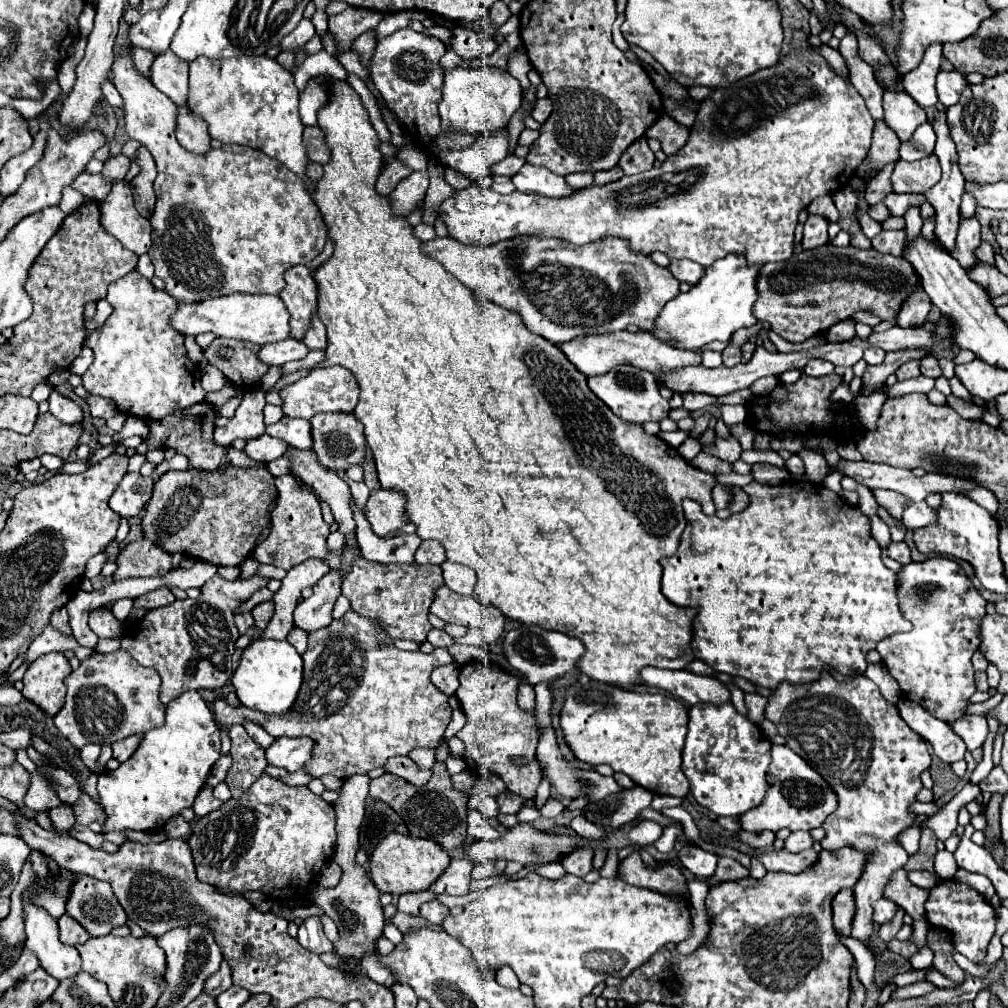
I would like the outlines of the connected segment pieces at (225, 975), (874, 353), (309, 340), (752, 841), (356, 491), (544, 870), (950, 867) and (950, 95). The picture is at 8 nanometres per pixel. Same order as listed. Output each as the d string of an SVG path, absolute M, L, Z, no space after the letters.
M223 962L221 968L213 976L209 976L203 992L209 996L217 996L217 994L225 992L225 988L229 988L229 986L231 986L231 972L229 972L229 964Z
M867 348L863 360L869 364L869 366L875 366L875 364L881 364L885 360L885 352L881 352L881 348Z
M317 314L311 316L311 326L305 332L303 342L311 350L325 350L325 326L321 324L321 320L319 320Z
M741 830L739 840L749 844L755 850L761 850L761 848L771 848L773 846L775 834L773 832L747 832L747 830Z
M337 470L337 476L341 476L341 480L351 488L351 494L353 494L357 506L359 506L361 510L365 510L365 496L369 496L369 492L371 492L371 490L365 486L365 482L353 482L343 470Z
M552 862L543 866L524 867L518 874L510 876L510 880L523 878L532 872L550 880L557 880L566 874L561 862Z
M947 850L937 852L937 856L935 856L935 874L939 878L953 878L955 872L957 872L957 862L955 862L953 854L947 852Z
M939 72L937 74L937 98L943 106L953 106L959 100L959 94L967 86L967 80L961 72Z

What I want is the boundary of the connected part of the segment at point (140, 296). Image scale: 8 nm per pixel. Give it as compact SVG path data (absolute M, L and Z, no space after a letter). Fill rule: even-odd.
M135 270L109 284L107 302L113 304L113 314L85 344L93 350L95 360L81 376L83 388L113 400L121 414L137 418L161 418L177 408L203 402L201 370L187 358L183 334L169 326L177 302Z

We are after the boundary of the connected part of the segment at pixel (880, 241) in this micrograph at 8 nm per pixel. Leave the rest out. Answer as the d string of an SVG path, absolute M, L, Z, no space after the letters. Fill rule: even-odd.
M883 230L871 242L873 242L873 248L877 252L881 252L881 254L901 256L903 254L903 248L905 248L905 232L903 230L895 230L895 232Z

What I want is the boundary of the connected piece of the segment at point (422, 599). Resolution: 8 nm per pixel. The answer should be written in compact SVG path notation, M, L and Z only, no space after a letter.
M357 556L353 568L341 578L341 594L351 602L351 610L377 622L391 638L423 642L431 624L427 620L435 590L443 584L439 566L419 564L379 564Z

